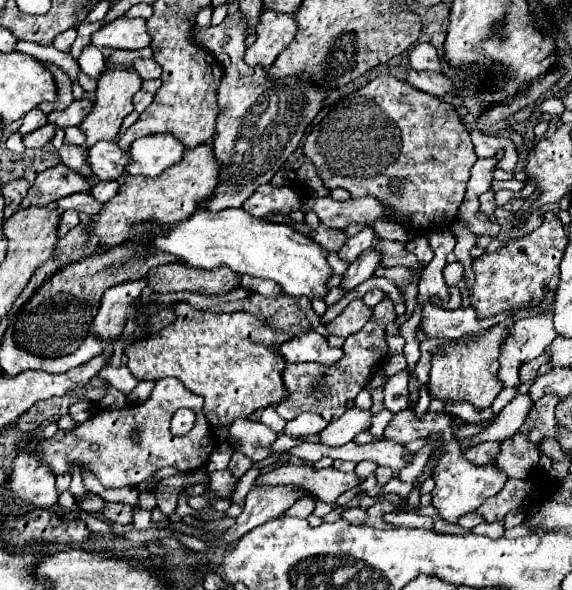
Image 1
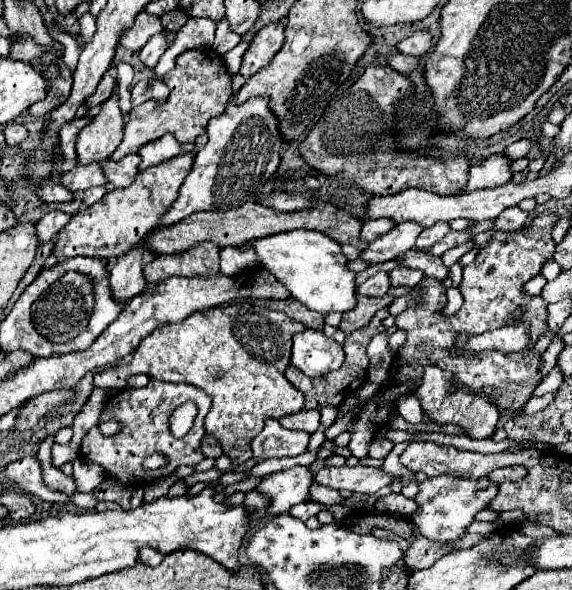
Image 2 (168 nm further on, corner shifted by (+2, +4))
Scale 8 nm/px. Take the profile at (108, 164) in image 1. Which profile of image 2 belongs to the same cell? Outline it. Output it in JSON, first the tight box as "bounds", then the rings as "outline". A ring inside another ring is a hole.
{"bounds":[102,154,140,188],"outline":[[[130,154],[126,158],[122,158],[120,162],[114,162],[112,158],[102,160],[104,166],[104,176],[110,184],[110,188],[124,188],[130,186],[138,174],[138,164],[140,164],[140,156],[138,154]]]}

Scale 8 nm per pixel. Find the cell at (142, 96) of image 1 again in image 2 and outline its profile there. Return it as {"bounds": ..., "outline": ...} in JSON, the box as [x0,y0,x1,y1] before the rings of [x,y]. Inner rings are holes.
{"bounds":[132,78,168,106],"outline":[[[148,78],[148,80],[140,80],[134,88],[132,88],[132,106],[140,106],[146,100],[168,100],[168,88],[164,86],[162,80],[158,78]]]}

